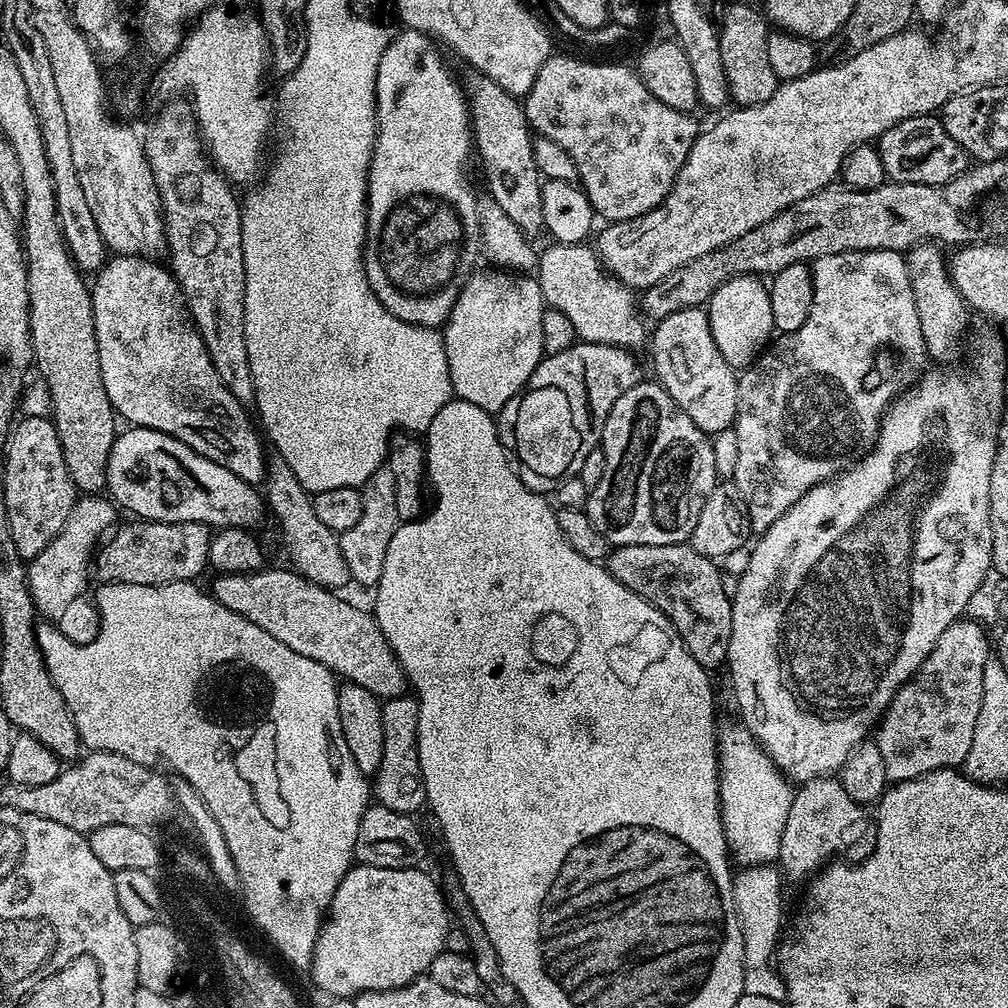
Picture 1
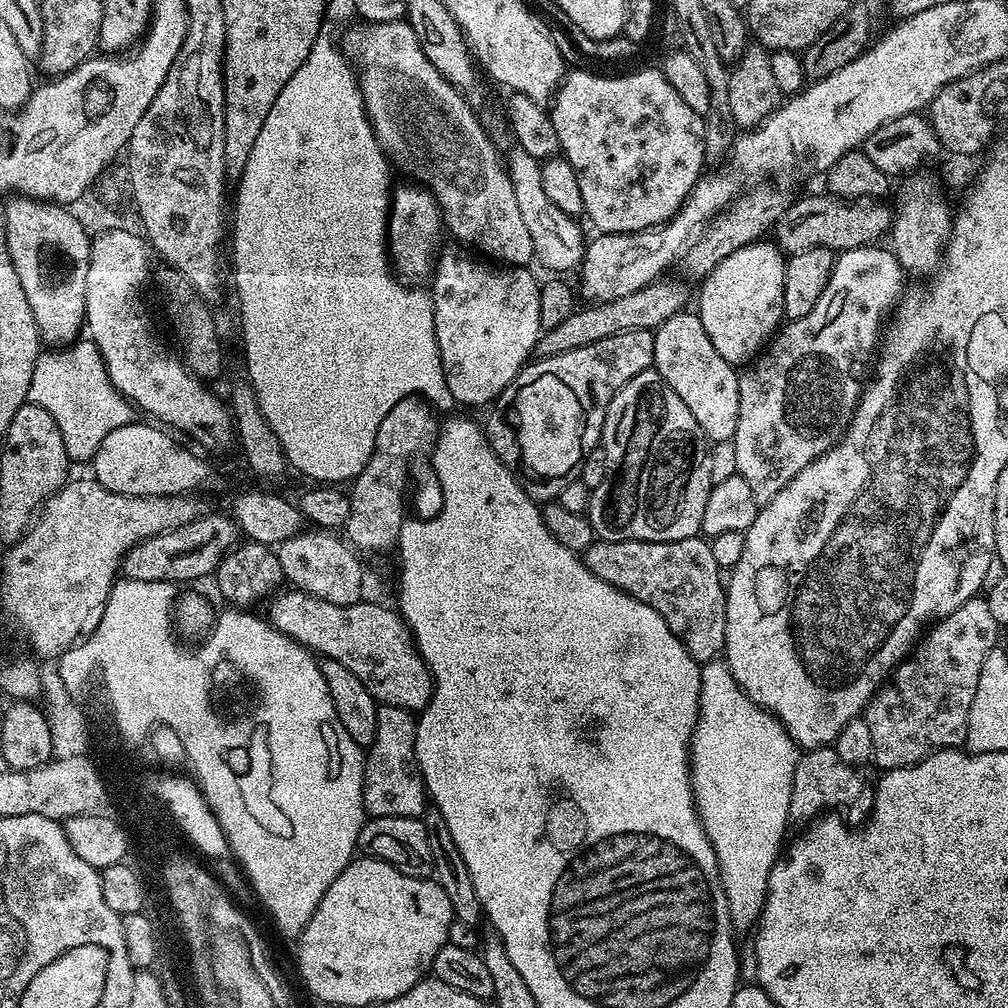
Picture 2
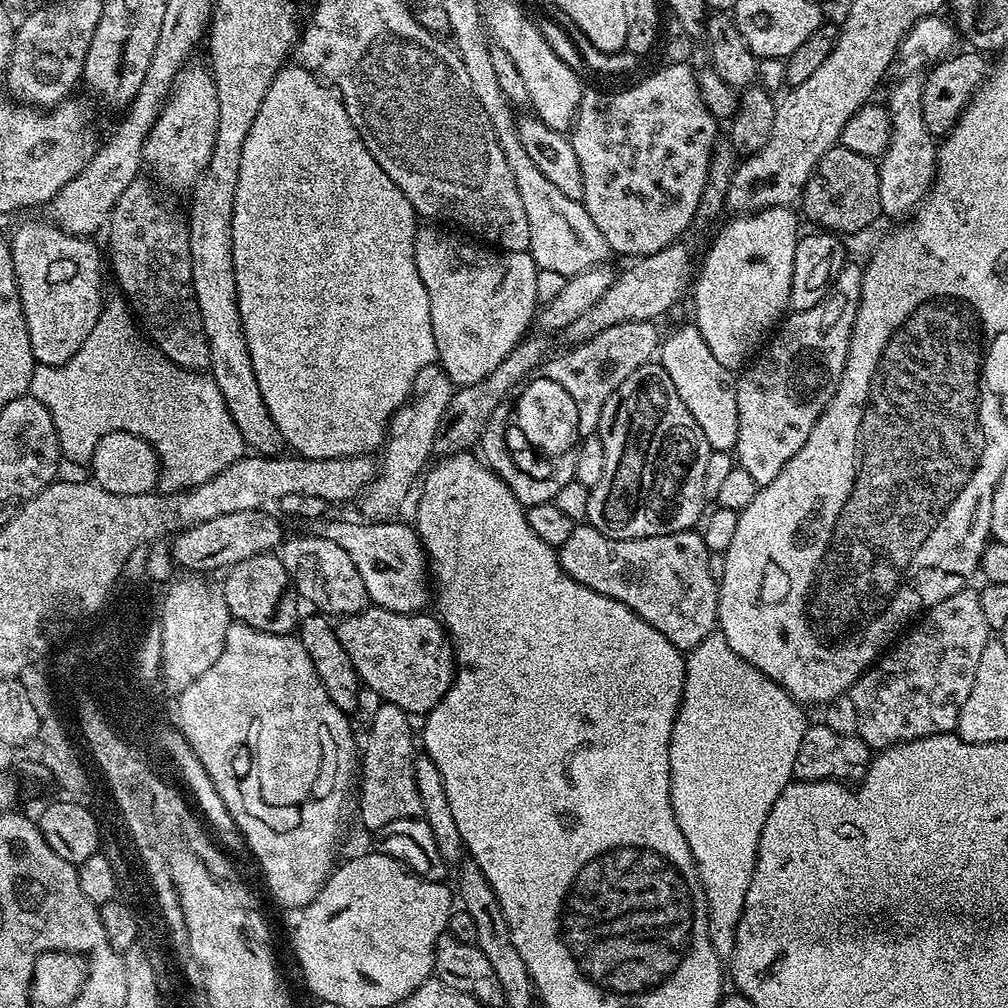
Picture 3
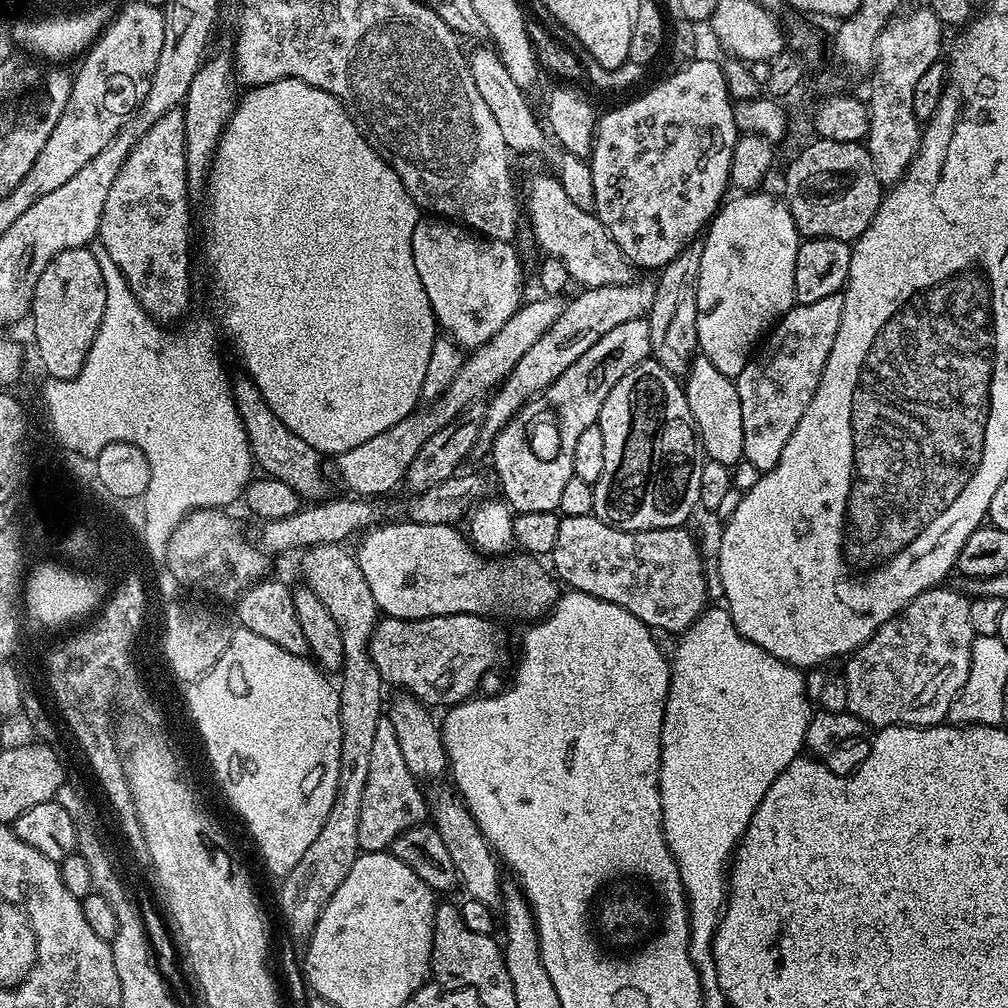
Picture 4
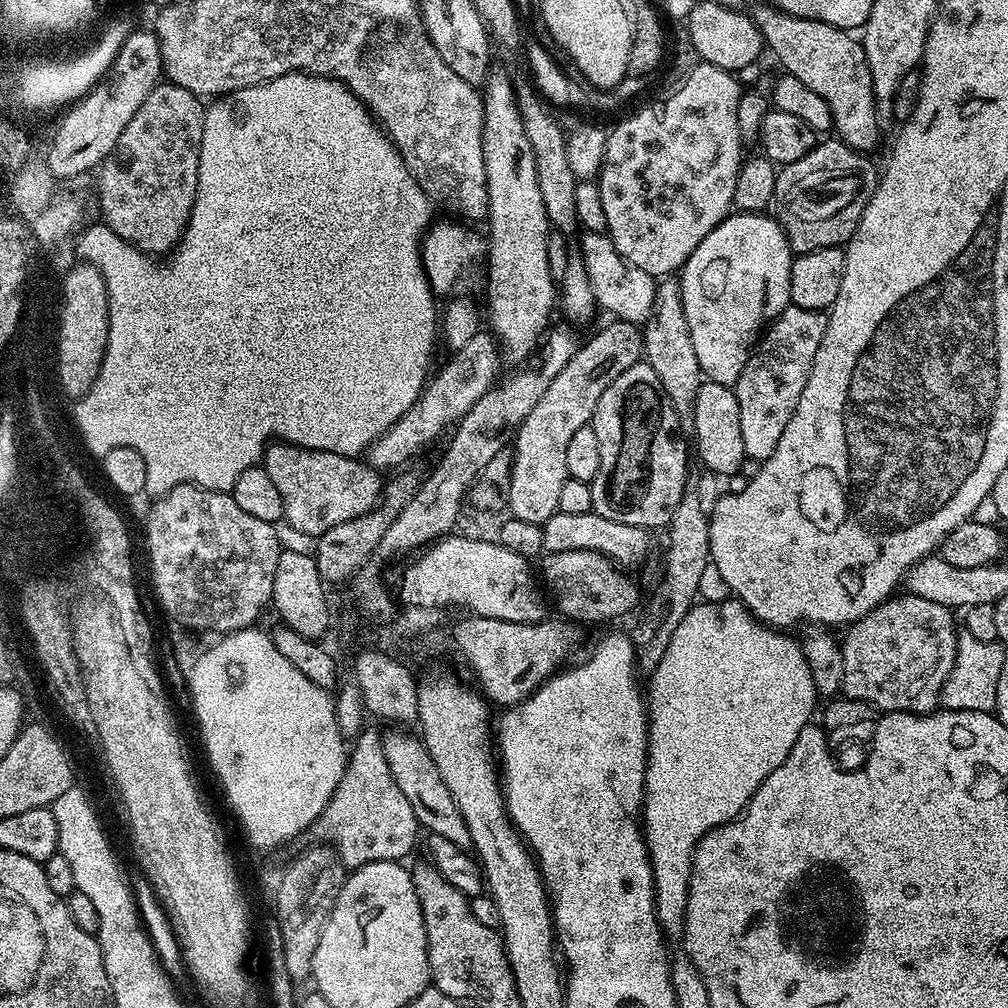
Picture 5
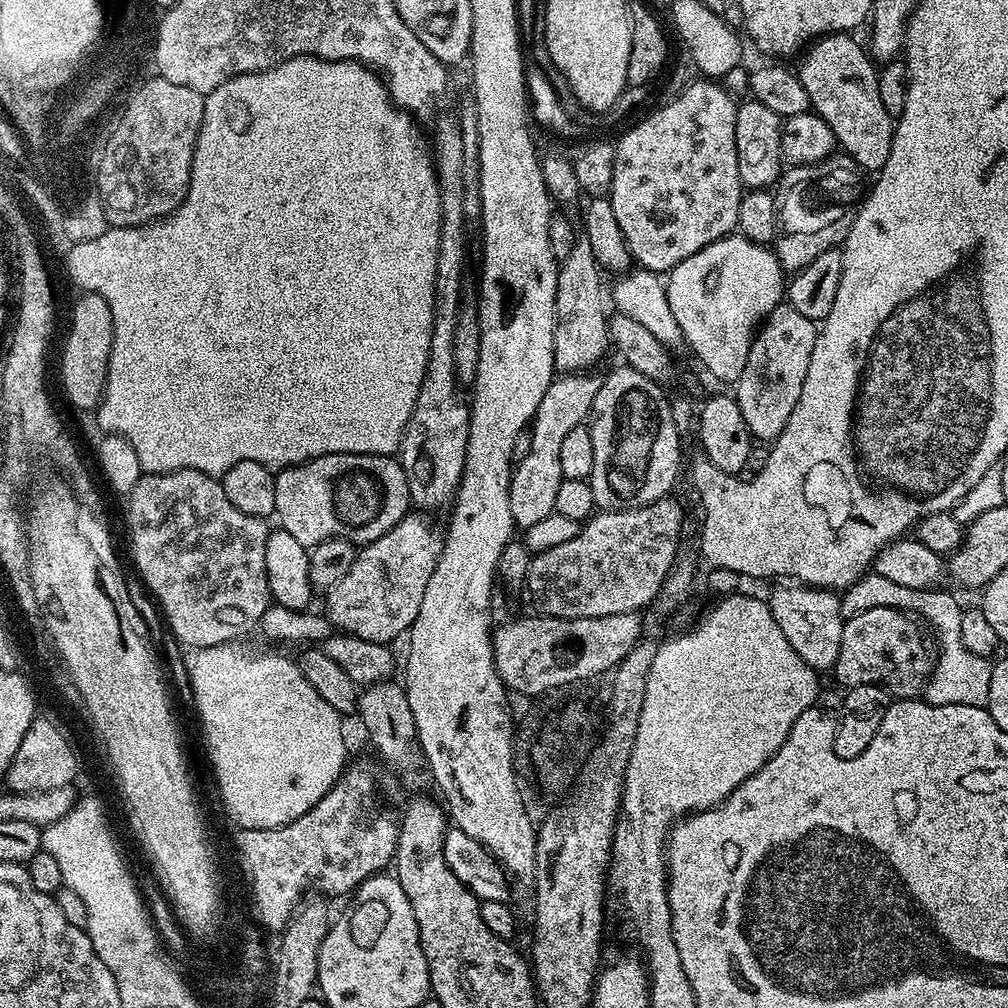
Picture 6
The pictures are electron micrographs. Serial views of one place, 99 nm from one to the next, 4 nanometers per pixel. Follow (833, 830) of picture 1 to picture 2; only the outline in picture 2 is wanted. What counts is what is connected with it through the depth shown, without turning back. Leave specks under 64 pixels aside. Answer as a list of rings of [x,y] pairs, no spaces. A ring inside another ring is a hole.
[[[835,747],[810,748],[797,759],[790,798],[789,821],[811,822],[817,816],[835,810],[849,825],[860,826],[872,813],[870,780],[863,776],[859,767],[838,758]]]

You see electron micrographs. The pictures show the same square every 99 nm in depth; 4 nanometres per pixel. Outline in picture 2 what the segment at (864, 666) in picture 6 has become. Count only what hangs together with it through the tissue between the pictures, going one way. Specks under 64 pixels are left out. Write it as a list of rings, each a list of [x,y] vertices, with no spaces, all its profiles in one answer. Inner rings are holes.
[[[973,598],[962,602],[962,606],[958,606],[958,610],[954,610],[948,616],[945,616],[943,620],[935,621],[935,623],[921,635],[910,655],[899,664],[887,683],[881,686],[880,689],[869,698],[868,704],[862,713],[862,719],[864,719],[866,726],[870,730],[870,739],[874,742],[874,746],[872,747],[872,760],[874,764],[880,767],[880,770],[909,768],[909,766],[917,764],[922,758],[926,758],[932,752],[938,752],[942,748],[960,748],[961,745],[964,744],[966,730],[968,729],[968,719],[970,718],[970,702],[974,702],[974,690],[978,690],[978,674],[982,674],[982,662],[986,659],[986,654],[990,654],[990,650],[997,647],[998,640],[996,640],[996,632],[998,632],[998,626],[990,614],[990,606],[988,605],[987,599]]]

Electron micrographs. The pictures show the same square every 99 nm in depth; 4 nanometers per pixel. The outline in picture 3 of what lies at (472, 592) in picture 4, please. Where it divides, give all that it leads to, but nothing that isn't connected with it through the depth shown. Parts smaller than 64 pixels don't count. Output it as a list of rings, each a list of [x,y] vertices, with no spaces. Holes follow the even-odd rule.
[[[325,518],[311,521],[310,532],[313,536],[321,536],[330,542],[338,542],[346,554],[350,554],[350,559],[354,561],[354,566],[358,566],[358,574],[362,574],[362,582],[366,582],[368,587],[368,599],[377,608],[385,608],[391,612],[419,613],[427,609],[430,604],[430,565],[424,550],[424,545],[420,542],[420,536],[411,523],[396,524],[397,522],[359,522],[355,524],[352,520],[332,520]]]

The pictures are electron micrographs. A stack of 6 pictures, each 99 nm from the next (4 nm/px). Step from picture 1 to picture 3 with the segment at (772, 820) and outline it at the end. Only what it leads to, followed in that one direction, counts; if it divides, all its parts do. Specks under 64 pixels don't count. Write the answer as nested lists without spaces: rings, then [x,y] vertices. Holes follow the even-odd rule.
[[[707,636],[687,653],[684,693],[670,738],[670,800],[678,826],[690,846],[690,854],[694,854],[708,899],[708,933],[717,950],[730,950],[736,941],[736,927],[744,913],[746,890],[750,890],[762,828],[766,826],[774,802],[778,802],[778,794],[794,779],[792,771],[798,758],[798,746],[802,746],[802,734],[810,726],[804,712],[785,688],[734,654],[724,636]]]

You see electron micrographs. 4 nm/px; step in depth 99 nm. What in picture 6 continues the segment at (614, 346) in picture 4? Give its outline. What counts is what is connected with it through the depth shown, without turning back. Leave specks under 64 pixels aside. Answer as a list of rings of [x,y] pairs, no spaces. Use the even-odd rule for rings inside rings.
[[[560,374],[546,390],[538,410],[532,417],[530,454],[515,465],[510,482],[510,514],[513,525],[523,530],[534,526],[550,513],[555,512],[554,498],[558,498],[558,486],[565,479],[560,464],[562,442],[574,426],[589,419],[592,403],[600,389],[601,377],[592,374]]]

